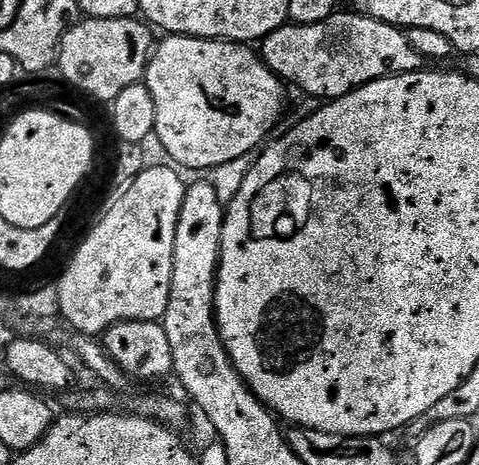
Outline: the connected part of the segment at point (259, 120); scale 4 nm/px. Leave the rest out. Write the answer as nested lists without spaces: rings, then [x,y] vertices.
[[[172,34],[154,47],[147,63],[145,85],[153,96],[155,133],[163,150],[176,167],[187,170],[212,172],[229,160],[259,150],[268,141],[267,133],[279,122],[283,114],[285,83],[278,78],[250,45],[225,42],[214,38],[186,38]]]

